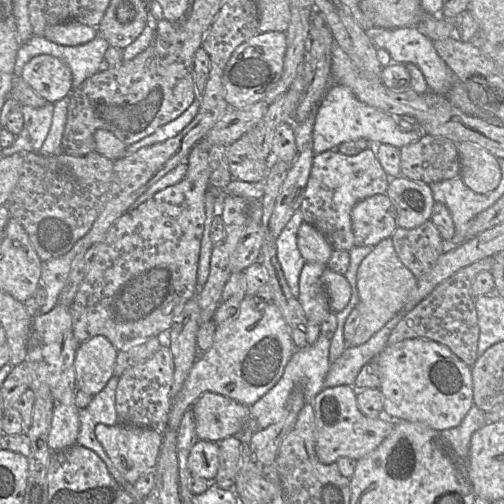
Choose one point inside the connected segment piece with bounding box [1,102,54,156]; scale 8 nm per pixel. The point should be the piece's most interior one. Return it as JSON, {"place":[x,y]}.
{"place":[37,121]}

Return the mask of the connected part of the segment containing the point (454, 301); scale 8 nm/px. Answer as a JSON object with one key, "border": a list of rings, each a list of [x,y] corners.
{"border":[[[492,257],[478,260],[438,284],[433,291],[409,311],[393,328],[387,345],[405,339],[423,338],[447,346],[462,362],[472,366],[477,356],[479,326],[471,285],[481,271],[490,271]]]}

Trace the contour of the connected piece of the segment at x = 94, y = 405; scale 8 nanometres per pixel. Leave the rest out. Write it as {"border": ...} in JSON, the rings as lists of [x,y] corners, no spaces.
{"border":[[[113,375],[107,382],[106,386],[99,393],[92,396],[89,405],[84,409],[79,409],[78,418],[80,430],[76,444],[95,452],[95,454],[105,462],[113,477],[124,485],[122,476],[113,466],[94,433],[97,424],[111,426],[120,423],[115,407],[118,379],[119,378],[116,375]]]}

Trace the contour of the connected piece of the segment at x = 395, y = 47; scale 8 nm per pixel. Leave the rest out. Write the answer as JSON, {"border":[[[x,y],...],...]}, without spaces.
{"border":[[[404,26],[398,28],[373,27],[366,31],[376,48],[385,49],[395,63],[416,65],[422,72],[428,88],[434,93],[447,95],[456,81],[455,74],[445,61],[438,55],[434,42],[425,36],[415,26]]]}

